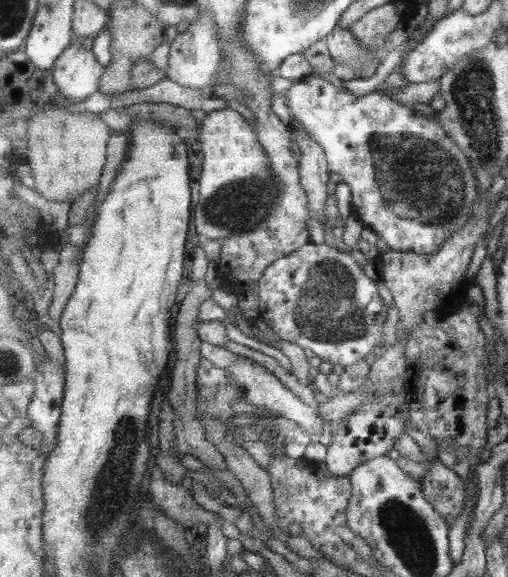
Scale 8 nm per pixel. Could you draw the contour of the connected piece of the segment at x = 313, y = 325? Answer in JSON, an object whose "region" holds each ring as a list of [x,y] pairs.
{"region":[[[310,242],[306,246],[299,248],[295,253],[279,258],[276,262],[273,262],[264,271],[263,277],[259,280],[257,290],[260,296],[258,304],[260,315],[267,326],[275,332],[280,339],[295,342],[302,346],[302,348],[309,348],[320,359],[332,365],[337,364],[338,366],[345,367],[358,364],[358,362],[362,362],[363,359],[371,360],[377,351],[385,345],[384,328],[386,328],[386,324],[388,324],[388,305],[386,305],[386,302],[380,297],[380,294],[384,292],[378,291],[376,281],[371,280],[364,274],[364,270],[362,270],[360,265],[354,261],[354,258],[352,258],[348,252],[344,253],[344,251],[336,249],[336,247],[330,247],[326,244]]]}

